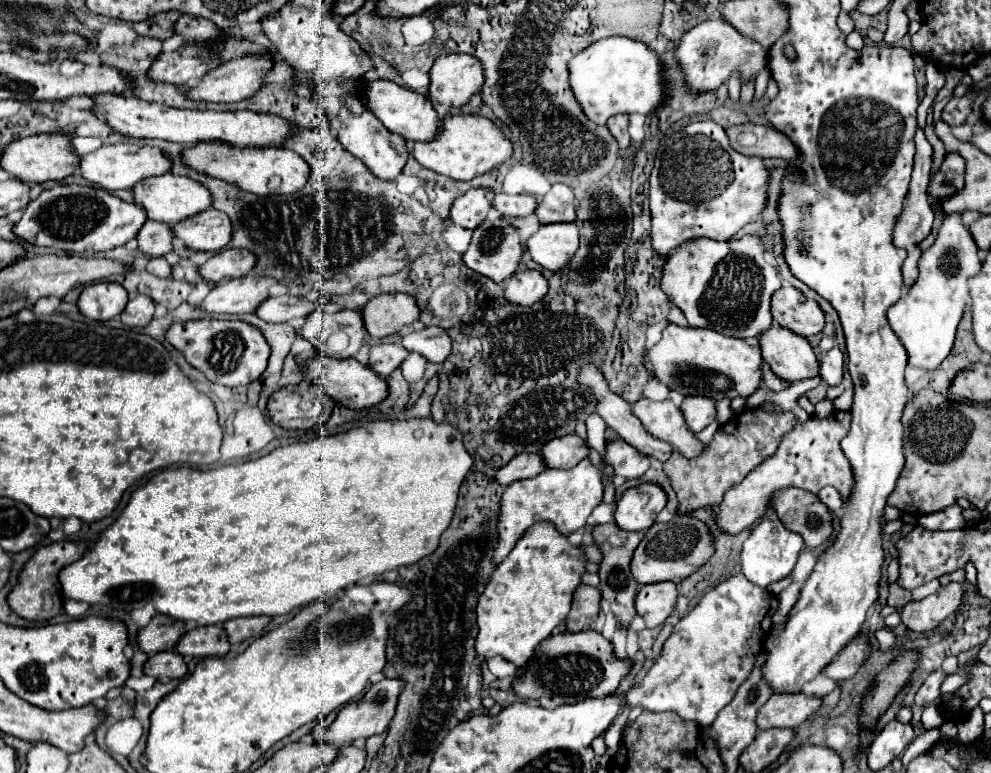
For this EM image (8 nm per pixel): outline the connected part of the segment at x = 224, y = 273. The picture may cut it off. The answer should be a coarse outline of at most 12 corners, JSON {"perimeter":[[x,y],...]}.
{"perimeter":[[226,249],[200,267],[208,281],[248,275],[256,255]]}

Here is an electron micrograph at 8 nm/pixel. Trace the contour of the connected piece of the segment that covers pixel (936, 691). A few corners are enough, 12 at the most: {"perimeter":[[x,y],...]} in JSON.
{"perimeter":[[934,671],[918,689],[916,705],[928,707],[940,697],[942,671]]}

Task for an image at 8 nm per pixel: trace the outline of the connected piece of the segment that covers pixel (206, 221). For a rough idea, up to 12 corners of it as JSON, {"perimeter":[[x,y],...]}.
{"perimeter":[[218,209],[176,223],[174,235],[196,251],[220,251],[234,235]]}

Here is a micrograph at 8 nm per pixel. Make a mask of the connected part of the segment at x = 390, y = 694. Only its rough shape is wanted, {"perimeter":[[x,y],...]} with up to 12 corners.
{"perimeter":[[402,679],[370,685],[328,727],[320,743],[344,747],[384,733],[394,717]]}

